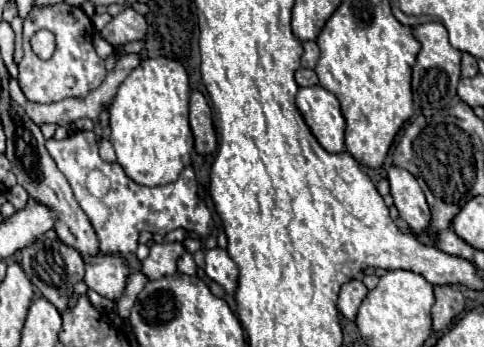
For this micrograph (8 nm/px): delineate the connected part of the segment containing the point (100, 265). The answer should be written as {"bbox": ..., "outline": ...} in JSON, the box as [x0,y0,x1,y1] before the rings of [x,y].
{"bbox":[85,255,131,301],"outline":[[[93,255],[85,261],[85,283],[99,295],[119,301],[125,293],[131,269],[129,263],[117,255]]]}

